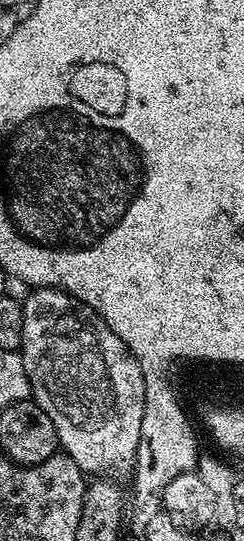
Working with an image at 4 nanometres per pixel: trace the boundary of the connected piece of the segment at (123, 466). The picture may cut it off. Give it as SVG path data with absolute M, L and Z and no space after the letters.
M44 286L32 289L28 294L31 295L22 299L23 345L21 353L23 367L29 376L33 400L43 409L45 416L49 416L49 420L53 420L53 428L57 428L62 453L69 455L87 476L115 476L111 474L123 474L126 470L128 473L135 465L135 453L140 450L139 442L145 436L143 419L145 417L145 400L149 397L149 382L143 379L145 370L140 359L136 358L132 350L123 343L121 336L117 336L117 332L113 332L113 328L109 328L109 324L105 324L105 320L101 320L101 316L97 316L97 312L93 312L93 308L89 308L81 300L68 294L66 290L55 290L52 286Z

